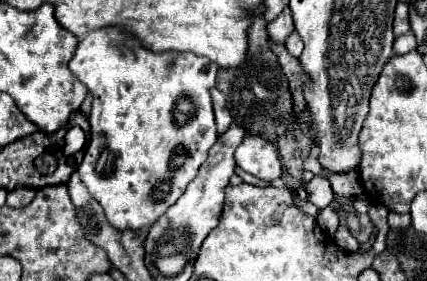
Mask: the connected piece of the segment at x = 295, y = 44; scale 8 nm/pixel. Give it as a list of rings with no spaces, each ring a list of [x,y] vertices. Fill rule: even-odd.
[[[293,31],[293,33],[287,37],[285,47],[287,47],[287,51],[289,51],[293,57],[299,57],[299,55],[301,55],[301,51],[303,51],[303,41],[301,41],[301,37],[297,35],[297,31]]]

